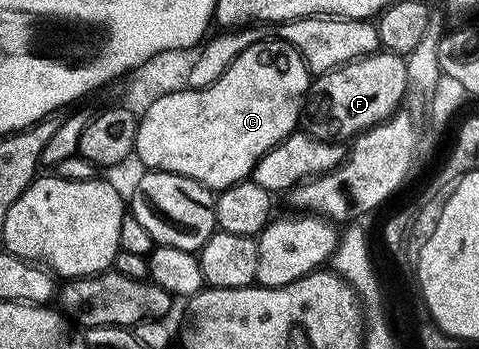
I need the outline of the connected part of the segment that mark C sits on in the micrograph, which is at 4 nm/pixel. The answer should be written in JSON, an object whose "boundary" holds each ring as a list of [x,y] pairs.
{"boundary":[[[260,41],[245,49],[211,87],[200,91],[188,89],[157,101],[139,119],[135,155],[144,163],[144,168],[189,177],[216,193],[248,182],[254,176],[255,166],[273,148],[287,142],[300,130],[299,114],[302,111],[304,114],[305,100],[313,82],[313,73],[299,50],[282,41],[274,42]]]}

